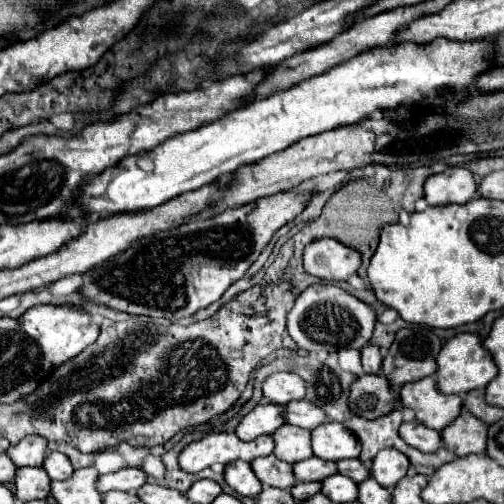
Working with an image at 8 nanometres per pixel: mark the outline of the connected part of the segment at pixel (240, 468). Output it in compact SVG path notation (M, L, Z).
M234 460L234 462L226 464L224 478L234 488L234 492L238 492L242 496L256 498L258 492L262 492L262 486L258 484L258 478L254 476L250 464L244 462L244 460Z

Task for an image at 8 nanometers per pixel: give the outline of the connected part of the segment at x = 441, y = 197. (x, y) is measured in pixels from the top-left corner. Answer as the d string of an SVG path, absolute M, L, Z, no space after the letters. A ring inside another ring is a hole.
M458 166L430 176L424 184L424 196L430 206L464 204L476 196L476 190L478 184L474 174Z

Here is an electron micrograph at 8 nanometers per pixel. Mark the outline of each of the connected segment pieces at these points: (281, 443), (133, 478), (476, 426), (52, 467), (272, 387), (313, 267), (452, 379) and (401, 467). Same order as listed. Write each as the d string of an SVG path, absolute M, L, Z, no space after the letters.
M284 424L282 428L278 428L274 432L274 442L276 442L276 448L274 448L274 456L286 456L286 458L280 458L284 462L290 462L290 464L296 464L300 460L306 460L310 456L314 456L312 448L310 448L310 430L306 428L296 428L296 426L290 426L290 424Z
M124 468L124 470L118 470L114 474L100 476L98 478L98 490L110 492L110 490L118 490L118 488L100 488L100 486L124 486L126 488L124 492L130 492L130 490L138 490L146 482L148 482L148 476L140 468Z
M462 412L448 428L442 430L442 440L456 456L486 452L486 424L470 412Z
M50 452L44 460L44 470L52 480L68 480L74 474L70 458L62 452Z
M276 372L262 384L264 400L272 404L288 404L290 400L302 400L306 396L306 382L294 372Z
M334 238L310 242L304 250L304 270L322 280L348 280L358 272L362 254Z
M458 334L450 338L442 352L438 354L436 382L440 392L462 396L474 388L484 388L490 380L494 380L496 374L498 370L494 368L494 358L490 356L490 352L482 348L482 340L476 334Z
M382 450L374 458L370 472L372 472L372 478L378 480L378 484L382 484L388 490L394 490L394 484L398 484L402 476L406 476L408 468L410 468L410 460L406 460L402 452Z

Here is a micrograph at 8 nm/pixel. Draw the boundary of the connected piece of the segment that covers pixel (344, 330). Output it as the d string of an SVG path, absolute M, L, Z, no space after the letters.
M314 284L306 288L294 302L294 308L288 312L286 330L292 340L308 352L320 352L322 348L328 352L338 352L344 348L364 348L370 342L374 324L376 312L370 304L334 284Z

